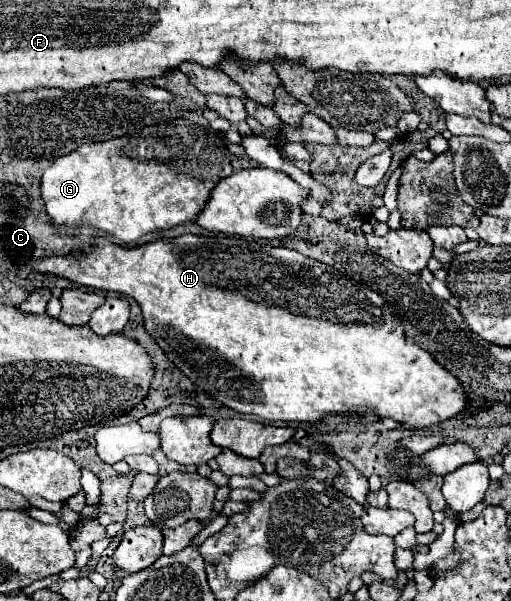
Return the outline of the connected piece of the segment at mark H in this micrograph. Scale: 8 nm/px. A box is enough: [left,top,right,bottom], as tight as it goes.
[35,221,469,427]

